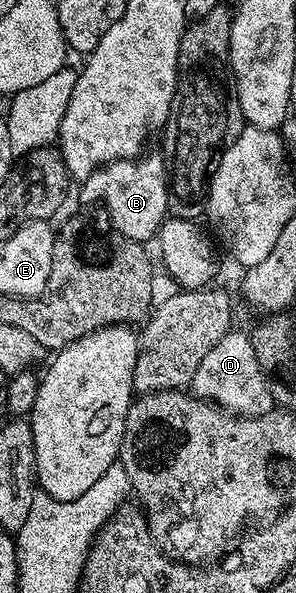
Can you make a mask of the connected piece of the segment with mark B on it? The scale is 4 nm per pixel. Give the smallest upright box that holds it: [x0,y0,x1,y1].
[81,154,168,241]

